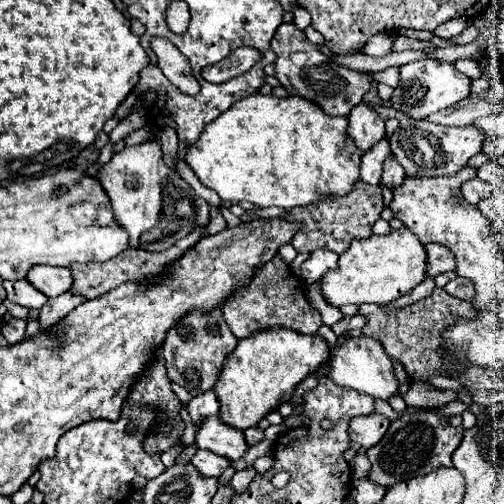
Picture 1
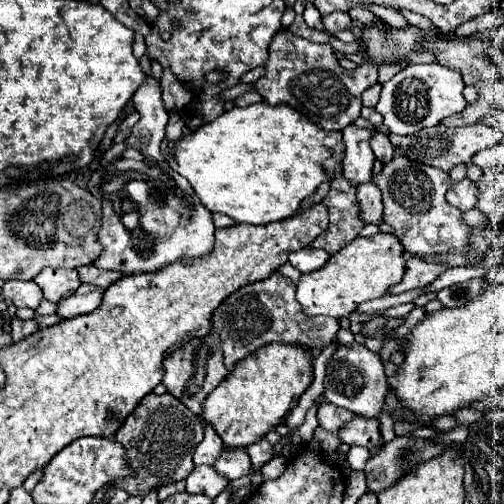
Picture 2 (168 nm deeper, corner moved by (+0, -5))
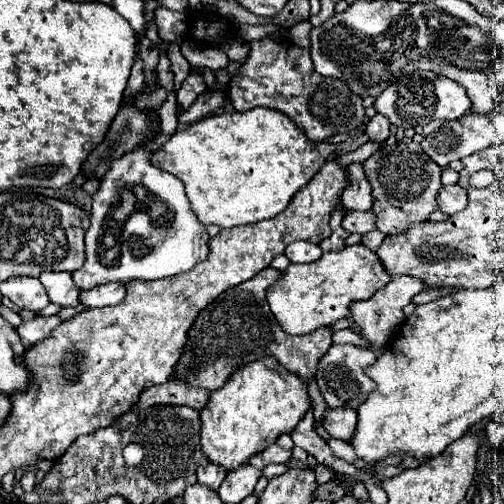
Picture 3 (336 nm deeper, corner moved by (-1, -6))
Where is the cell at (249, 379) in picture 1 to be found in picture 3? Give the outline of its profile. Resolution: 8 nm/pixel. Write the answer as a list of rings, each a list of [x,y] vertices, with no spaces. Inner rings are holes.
[[[275,359],[253,361],[237,369],[229,377],[229,381],[209,397],[209,403],[201,411],[201,449],[205,451],[211,463],[223,467],[225,471],[235,471],[241,465],[247,465],[247,461],[253,455],[265,451],[271,443],[275,443],[279,435],[291,433],[303,419],[307,409],[309,409],[309,393],[305,391],[305,383],[301,383],[301,379],[289,377],[289,371],[277,367]]]

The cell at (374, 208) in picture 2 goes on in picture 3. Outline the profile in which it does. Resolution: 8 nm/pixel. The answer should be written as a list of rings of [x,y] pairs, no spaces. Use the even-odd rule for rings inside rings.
[[[347,211],[347,215],[343,217],[343,229],[347,233],[369,233],[375,229],[375,215],[369,211],[369,213],[363,213],[363,211]]]

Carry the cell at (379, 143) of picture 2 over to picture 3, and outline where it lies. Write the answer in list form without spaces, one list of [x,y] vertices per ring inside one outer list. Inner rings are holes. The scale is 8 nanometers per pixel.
[[[375,113],[375,117],[371,117],[365,127],[365,133],[369,135],[369,139],[377,139],[383,143],[389,137],[389,119],[381,113]]]

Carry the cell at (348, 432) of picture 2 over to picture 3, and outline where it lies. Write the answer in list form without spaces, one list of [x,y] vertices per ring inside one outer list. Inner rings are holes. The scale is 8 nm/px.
[[[339,407],[339,409],[329,409],[323,417],[323,427],[325,431],[335,437],[335,439],[349,439],[353,435],[353,423],[357,423],[357,413],[349,407]]]

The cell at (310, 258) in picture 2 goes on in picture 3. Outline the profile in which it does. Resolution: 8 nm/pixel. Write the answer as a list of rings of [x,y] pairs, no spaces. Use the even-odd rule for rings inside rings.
[[[293,241],[293,243],[289,243],[285,247],[285,255],[293,263],[311,263],[311,261],[317,261],[317,257],[321,257],[323,251],[315,243],[309,243],[309,241]]]

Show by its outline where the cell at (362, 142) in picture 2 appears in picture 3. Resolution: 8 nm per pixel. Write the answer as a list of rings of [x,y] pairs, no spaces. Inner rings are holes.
[[[353,163],[347,167],[349,171],[349,181],[351,185],[343,193],[343,207],[347,211],[369,211],[373,207],[373,197],[371,197],[371,187],[369,181],[363,173],[361,163]]]

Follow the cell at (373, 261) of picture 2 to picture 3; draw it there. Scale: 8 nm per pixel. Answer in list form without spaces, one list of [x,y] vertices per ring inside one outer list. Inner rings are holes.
[[[357,243],[337,253],[323,253],[313,263],[291,263],[273,287],[267,289],[267,303],[285,333],[307,335],[337,319],[349,317],[349,303],[369,299],[377,289],[389,283],[389,279],[377,255]]]

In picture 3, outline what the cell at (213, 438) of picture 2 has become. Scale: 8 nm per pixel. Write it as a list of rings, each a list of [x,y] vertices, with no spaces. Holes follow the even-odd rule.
[[[213,463],[197,469],[197,481],[201,485],[207,485],[213,491],[219,489],[219,485],[223,483],[223,479],[225,479],[225,471],[221,471],[221,467],[213,467]]]

